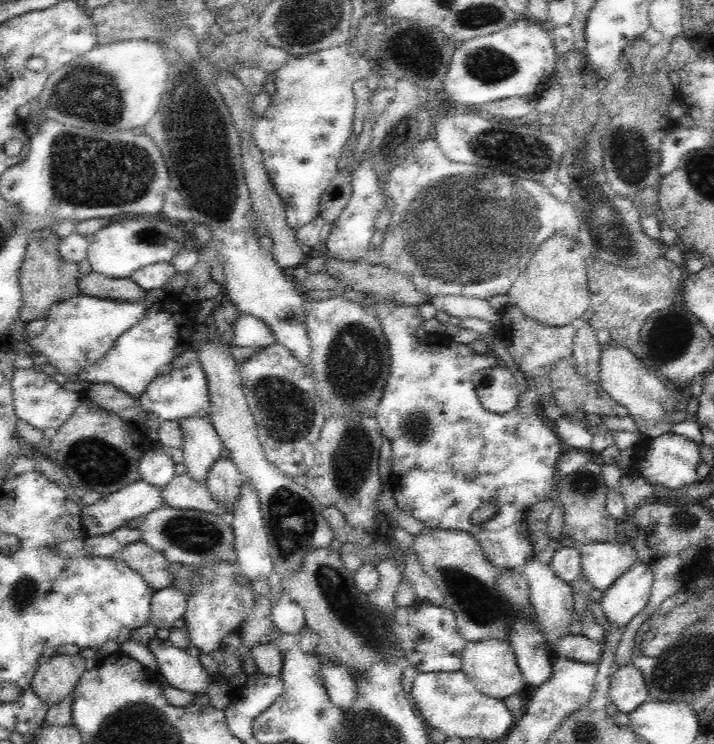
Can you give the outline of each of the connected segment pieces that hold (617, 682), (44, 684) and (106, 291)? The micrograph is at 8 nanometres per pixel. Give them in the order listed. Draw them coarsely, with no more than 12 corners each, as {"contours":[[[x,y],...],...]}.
{"contours":[[[628,662],[612,674],[609,702],[630,714],[647,700],[642,671]],[[55,654],[39,664],[32,690],[50,707],[76,688],[85,658]],[[92,271],[77,283],[82,295],[142,302],[144,289],[131,276]]]}

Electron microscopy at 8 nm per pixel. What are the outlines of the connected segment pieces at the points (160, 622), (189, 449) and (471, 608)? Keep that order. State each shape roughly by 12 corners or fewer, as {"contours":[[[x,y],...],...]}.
{"contours":[[[173,586],[155,592],[149,624],[172,627],[188,598]],[[208,417],[179,420],[183,462],[206,484],[224,447]],[[425,528],[412,550],[467,642],[508,639],[514,609],[472,534]]]}

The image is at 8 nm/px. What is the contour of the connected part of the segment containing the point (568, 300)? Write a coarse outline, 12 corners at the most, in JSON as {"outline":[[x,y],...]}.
{"outline":[[547,238],[517,276],[508,304],[543,325],[588,310],[577,239]]}

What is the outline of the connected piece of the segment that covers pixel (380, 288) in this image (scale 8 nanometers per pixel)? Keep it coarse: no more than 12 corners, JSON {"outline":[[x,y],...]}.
{"outline":[[326,257],[339,291],[418,307],[431,299],[381,263]]}

